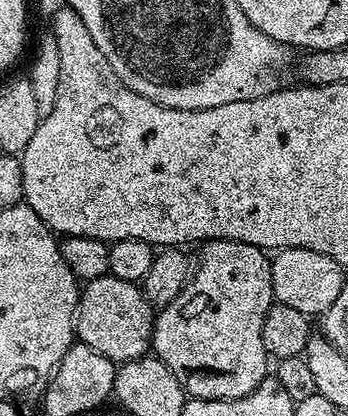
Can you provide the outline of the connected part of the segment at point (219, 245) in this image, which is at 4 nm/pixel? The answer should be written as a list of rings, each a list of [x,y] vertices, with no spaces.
[[[207,240],[200,245],[201,257],[195,260],[195,267],[191,272],[191,279],[185,283],[185,288],[178,296],[168,304],[166,308],[156,313],[153,321],[152,355],[162,360],[175,374],[175,378],[182,384],[190,397],[198,400],[230,400],[231,398],[243,398],[243,394],[251,394],[259,382],[263,382],[271,372],[271,357],[263,346],[263,318],[267,318],[267,310],[275,302],[273,299],[273,287],[271,286],[271,260],[266,249],[256,248],[242,240]]]

